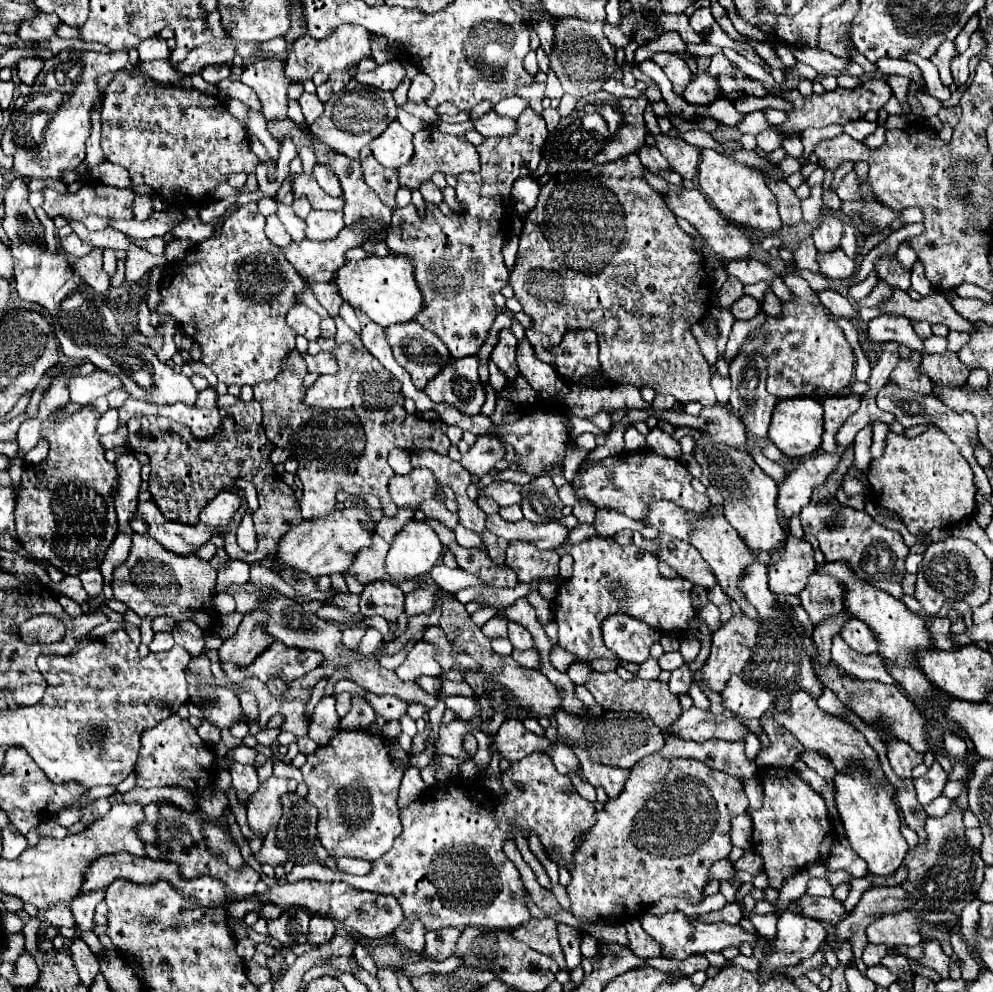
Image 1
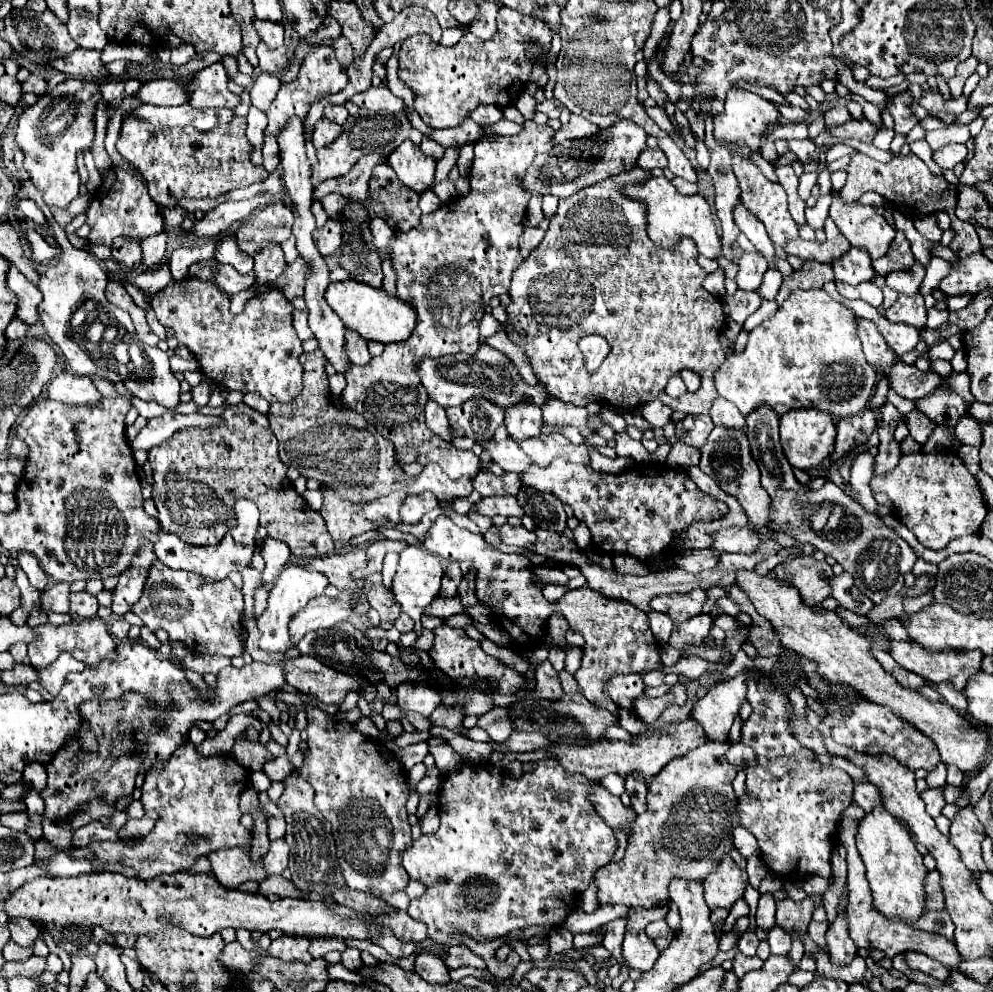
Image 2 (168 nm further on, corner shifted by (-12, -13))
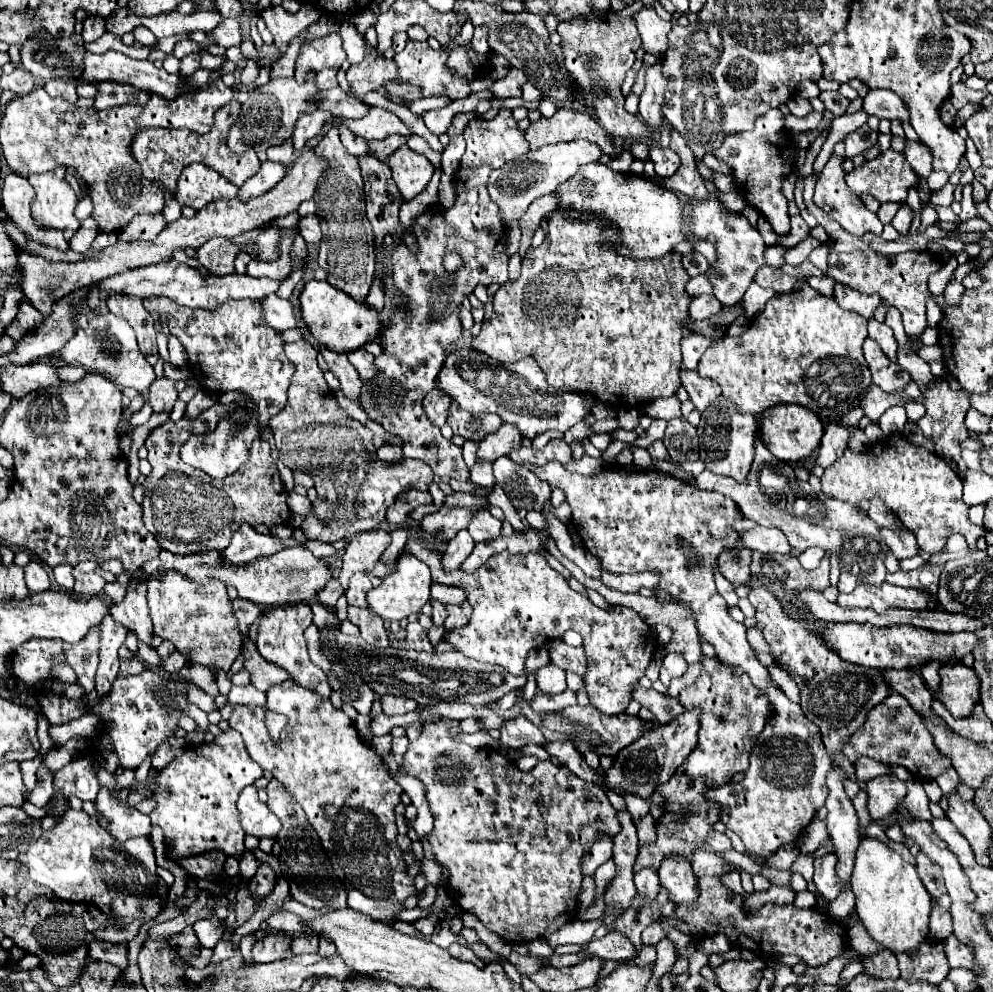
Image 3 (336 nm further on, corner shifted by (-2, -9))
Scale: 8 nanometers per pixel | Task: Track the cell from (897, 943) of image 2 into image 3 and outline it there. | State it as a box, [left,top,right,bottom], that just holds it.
[944,937,974,971]

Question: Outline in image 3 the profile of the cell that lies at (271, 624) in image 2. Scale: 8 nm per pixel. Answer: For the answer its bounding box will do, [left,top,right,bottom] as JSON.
[256,603,330,699]

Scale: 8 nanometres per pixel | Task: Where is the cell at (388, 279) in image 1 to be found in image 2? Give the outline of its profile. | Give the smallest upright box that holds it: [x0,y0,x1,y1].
[324,279,416,343]

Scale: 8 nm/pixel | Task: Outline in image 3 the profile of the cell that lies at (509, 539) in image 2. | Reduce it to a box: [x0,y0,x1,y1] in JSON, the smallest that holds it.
[468,509,502,541]

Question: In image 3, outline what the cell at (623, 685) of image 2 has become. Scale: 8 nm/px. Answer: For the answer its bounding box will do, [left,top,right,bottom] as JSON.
[634,685,684,725]

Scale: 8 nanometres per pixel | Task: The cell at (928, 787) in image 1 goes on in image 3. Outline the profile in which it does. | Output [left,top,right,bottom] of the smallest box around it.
[900,781,932,821]

